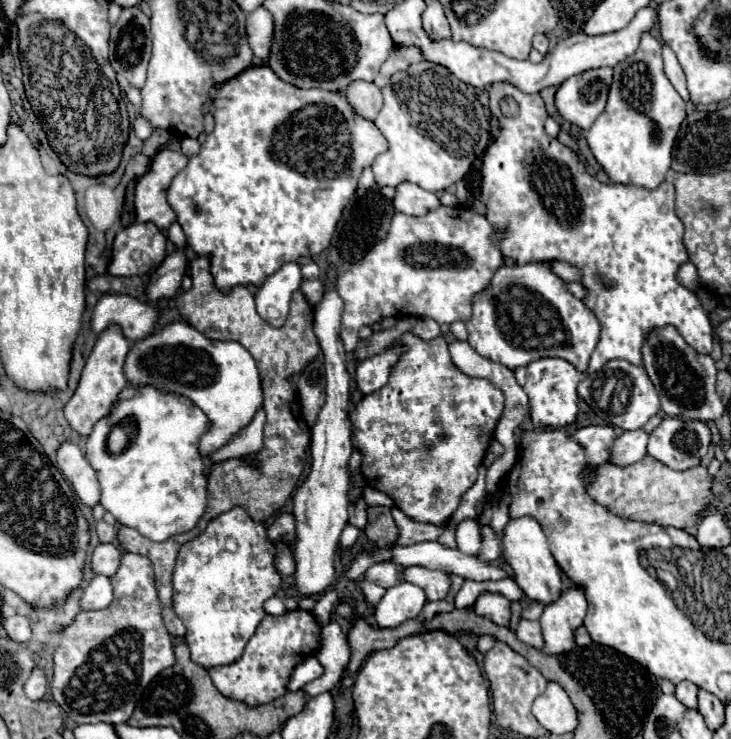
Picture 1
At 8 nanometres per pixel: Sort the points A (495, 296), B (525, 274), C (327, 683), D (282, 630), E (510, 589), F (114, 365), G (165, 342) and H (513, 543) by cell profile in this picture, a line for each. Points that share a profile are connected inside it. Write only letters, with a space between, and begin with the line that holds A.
A B
C
D
E
F
G
H

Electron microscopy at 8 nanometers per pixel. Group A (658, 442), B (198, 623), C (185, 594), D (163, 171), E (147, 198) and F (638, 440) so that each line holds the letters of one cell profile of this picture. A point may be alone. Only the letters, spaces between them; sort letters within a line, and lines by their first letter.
A
B C
D E
F

